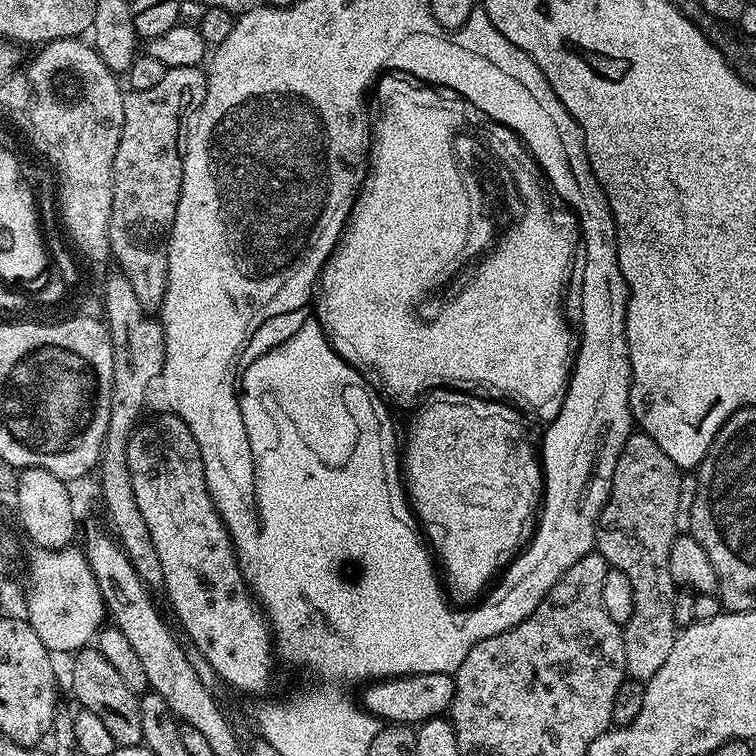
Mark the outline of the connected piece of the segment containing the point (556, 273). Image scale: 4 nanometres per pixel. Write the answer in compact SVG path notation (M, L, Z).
M388 72L388 80L380 80L380 144L372 144L372 184L364 184L364 200L356 200L356 216L348 216L348 240L340 240L340 248L332 248L332 264L324 264L324 280L316 280L316 320L324 320L324 332L323 332L323 334L322 334L322 336L332 336L332 348L331 348L331 349L332 349L332 351L333 351L333 352L340 352L340 360L348 360L348 368L357 368L357 376L364 376L364 384L372 384L372 392L388 392L388 400L412 400L412 392L428 392L428 384L492 384L492 392L508 392L508 400L524 400L524 408L532 408L532 416L556 416L556 400L564 400L564 360L572 360L572 312L580 312L580 296L572 296L572 248L500 248L500 224L516 224L516 240L532 240L532 224L556 224L556 216L548 216L548 200L540 200L540 184L532 184L532 160L524 160L524 152L516 152L516 136L508 136L508 128L492 128L492 120L484 120L484 112L476 112L476 104L460 104L460 96L444 96L444 88L420 88L420 80L404 80L404 72Z

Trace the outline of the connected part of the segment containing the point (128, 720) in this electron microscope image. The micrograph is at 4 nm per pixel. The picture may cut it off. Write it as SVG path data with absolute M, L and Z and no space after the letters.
M96 646L80 649L71 657L72 692L76 695L77 705L98 714L106 730L110 730L114 742L121 748L135 748L142 741L142 714L137 693L126 686L125 679L106 660Z

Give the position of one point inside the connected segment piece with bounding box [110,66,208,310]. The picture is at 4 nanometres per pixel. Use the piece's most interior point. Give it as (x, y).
(149, 164)

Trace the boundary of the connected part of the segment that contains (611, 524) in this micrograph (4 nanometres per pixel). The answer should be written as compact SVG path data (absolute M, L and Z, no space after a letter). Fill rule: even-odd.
M639 430L633 431L632 435L628 437L626 446L622 446L622 454L618 458L618 466L614 466L614 478L612 479L612 489L608 495L608 501L602 506L600 517L596 523L595 551L601 552L604 555L608 565L622 570L622 574L626 574L626 578L630 578L630 586L634 589L634 614L630 614L630 618L622 626L622 631L624 634L624 649L626 650L626 673L631 679L641 682L646 682L650 678L654 678L654 674L658 674L659 668L662 667L662 662L666 662L666 658L670 654L670 649L676 641L678 625L674 622L674 602L678 595L678 585L670 572L670 552L678 535L676 523L681 519L678 514L678 498L681 493L682 480L681 468L674 462L670 462L670 457L659 448L658 442L654 442L654 438L650 438L645 432Z

